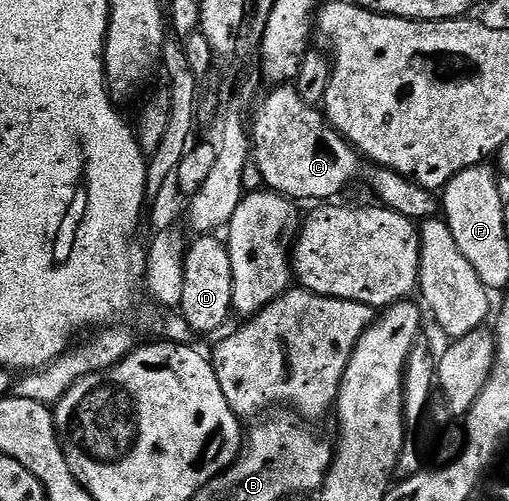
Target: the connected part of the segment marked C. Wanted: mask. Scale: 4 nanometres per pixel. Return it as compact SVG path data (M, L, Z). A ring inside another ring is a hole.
M276 86L258 106L250 124L252 160L267 189L293 202L328 202L360 176L362 157L331 124L323 111L307 105L292 86Z

